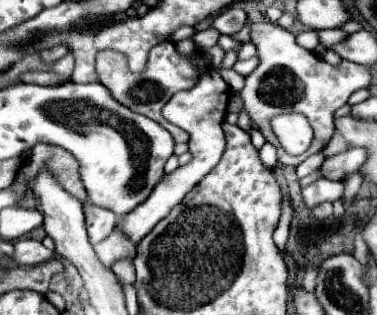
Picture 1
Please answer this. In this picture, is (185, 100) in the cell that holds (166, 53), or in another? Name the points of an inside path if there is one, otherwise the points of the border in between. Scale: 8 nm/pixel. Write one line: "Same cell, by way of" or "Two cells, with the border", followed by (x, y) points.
Two cells, with the border (187, 143), (189, 139), (188, 133), (166, 121), (162, 115), (162, 109), (178, 91), (195, 87), (202, 72), (209, 72), (210, 70)

